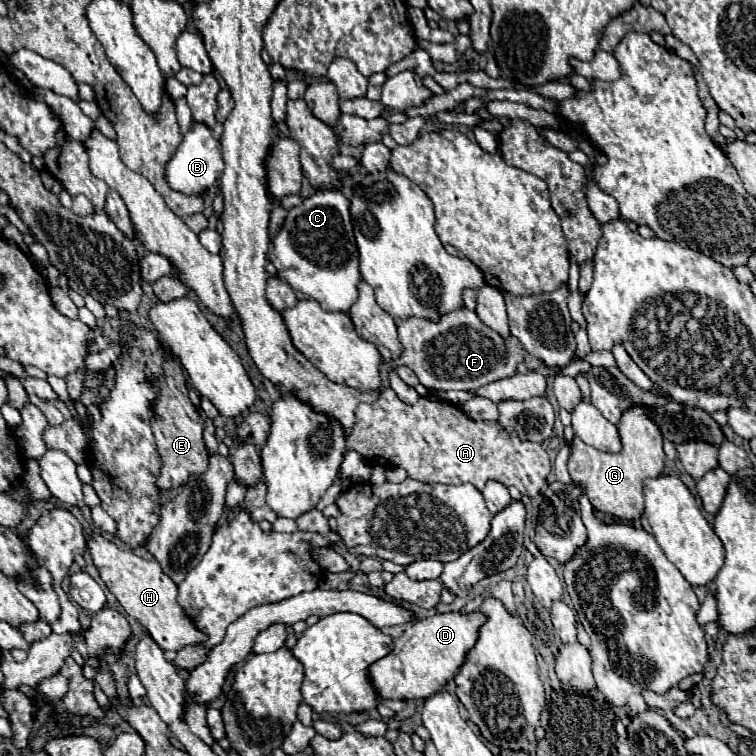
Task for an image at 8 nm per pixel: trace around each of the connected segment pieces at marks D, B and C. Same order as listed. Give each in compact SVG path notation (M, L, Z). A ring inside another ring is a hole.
M445 612L445 614L435 614L431 618L415 620L407 624L405 632L399 638L395 638L395 650L369 666L369 680L377 692L377 698L379 700L419 700L419 698L429 698L431 694L437 694L439 690L443 690L445 684L457 674L467 650L477 642L477 630L483 622L485 622L483 614L471 612L467 616L459 612Z
M191 122L189 132L183 136L183 142L179 144L177 152L167 164L167 182L173 190L183 194L199 194L205 188L217 184L223 172L223 158L221 158L221 144L213 136L211 128L207 128L203 122Z
M341 184L331 190L319 190L291 208L281 230L273 238L273 264L293 290L317 300L323 310L347 312L357 298L359 252L353 238L347 188Z

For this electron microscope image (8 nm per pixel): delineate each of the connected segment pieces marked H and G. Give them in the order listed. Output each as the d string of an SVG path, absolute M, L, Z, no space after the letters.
M99 532L89 534L87 552L91 554L93 564L97 566L109 592L119 600L129 616L137 618L143 628L149 630L151 638L163 650L177 652L183 646L203 642L203 634L199 634L199 630L187 622L187 614L183 614L183 608L177 604L177 586L171 582L171 578L167 578L167 574L161 572L161 566L155 560L145 560L133 554L133 550L121 550Z
M647 406L627 408L617 422L617 428L621 436L621 452L617 454L593 450L579 438L573 438L569 474L575 482L585 484L585 494L595 510L609 512L621 520L639 520L643 512L643 480L655 478L663 472L663 436Z

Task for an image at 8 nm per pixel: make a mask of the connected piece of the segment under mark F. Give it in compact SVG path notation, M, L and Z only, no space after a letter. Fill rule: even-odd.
M465 306L439 316L439 320L415 316L405 318L397 322L397 332L403 352L399 358L381 362L383 390L389 388L389 370L399 366L411 368L419 382L429 390L473 390L483 384L513 376L517 366L525 362L527 356L527 350L515 336L499 336L479 320L475 310Z

